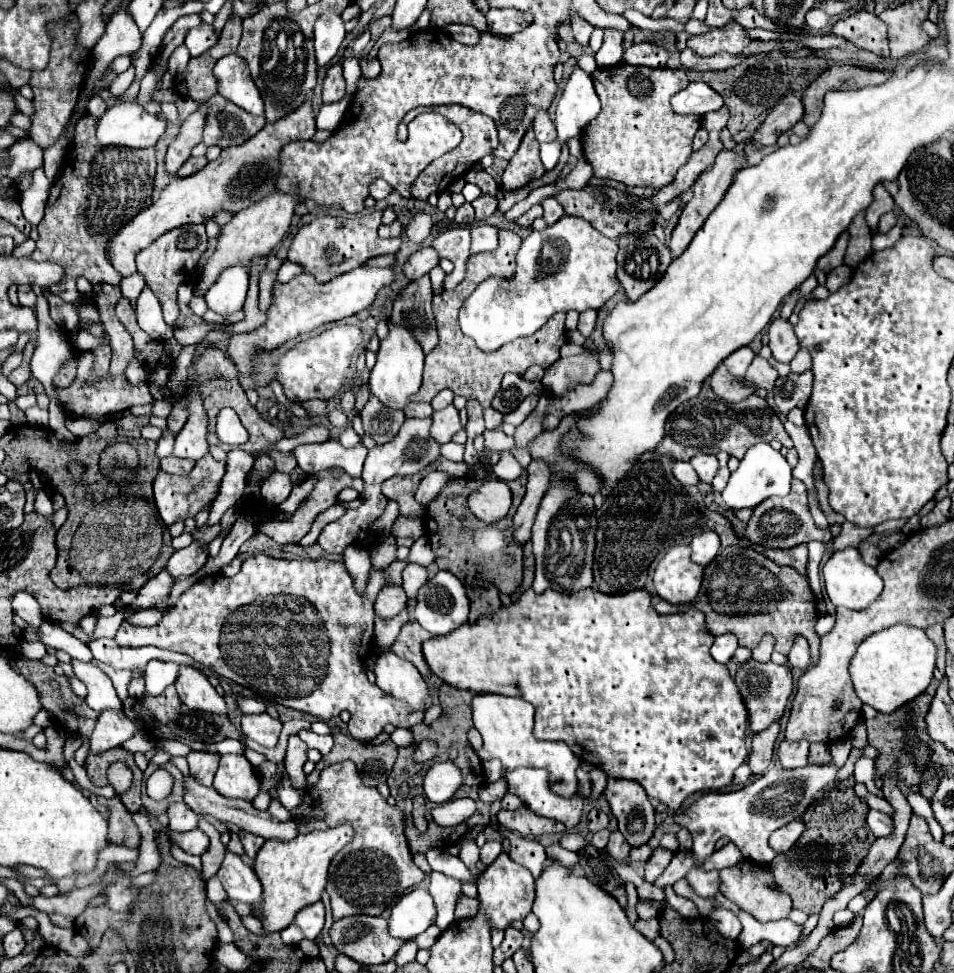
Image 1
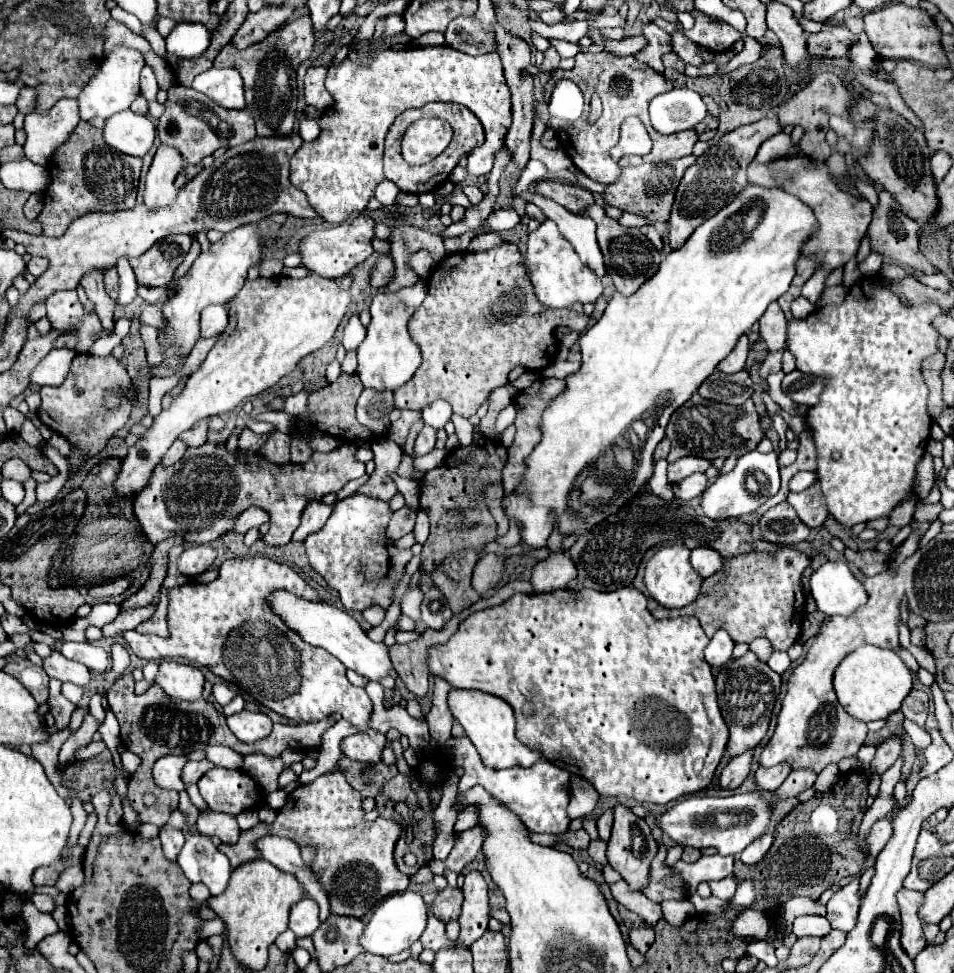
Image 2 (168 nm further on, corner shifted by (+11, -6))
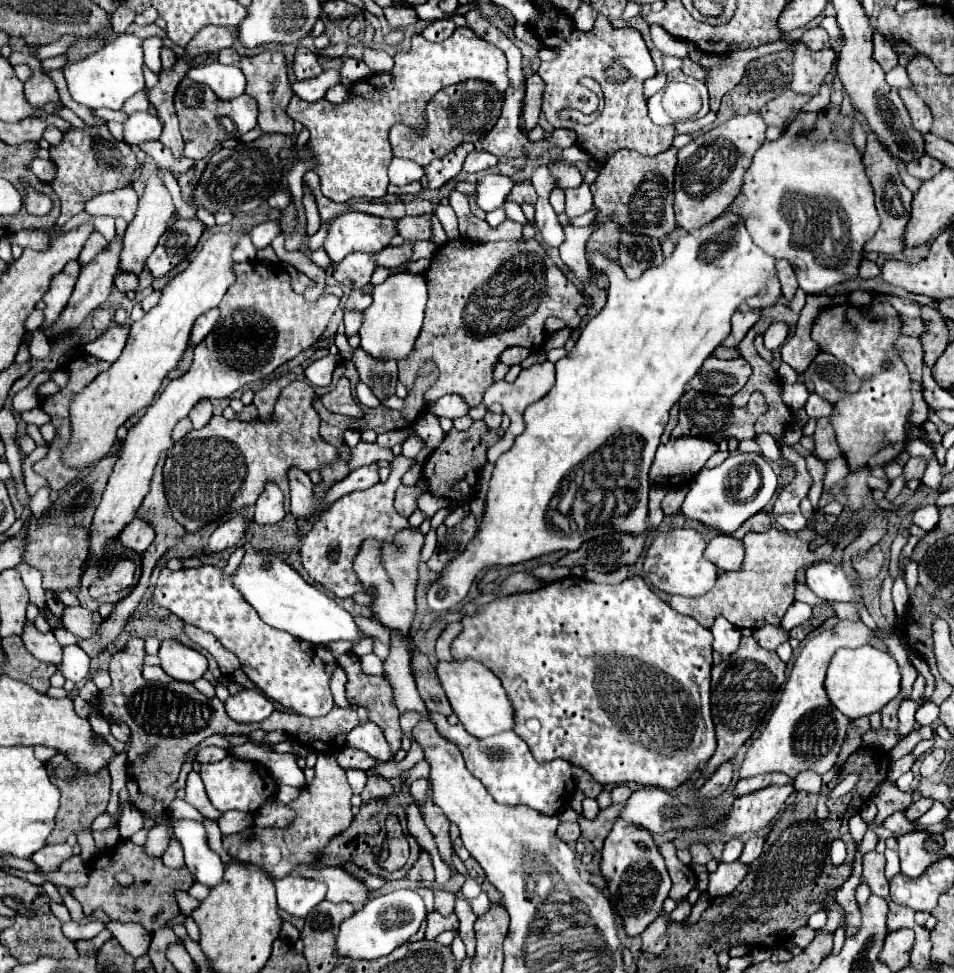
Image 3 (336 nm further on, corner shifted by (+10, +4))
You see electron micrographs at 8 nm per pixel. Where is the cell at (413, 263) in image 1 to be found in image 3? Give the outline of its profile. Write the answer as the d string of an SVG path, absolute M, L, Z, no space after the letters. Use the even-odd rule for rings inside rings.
M349 254L339 264L333 264L331 276L347 288L363 288L369 284L369 278L375 270L375 262L371 254Z

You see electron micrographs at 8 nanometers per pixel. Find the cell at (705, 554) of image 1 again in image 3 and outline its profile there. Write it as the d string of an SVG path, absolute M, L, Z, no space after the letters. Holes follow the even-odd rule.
M725 534L713 538L705 548L705 558L711 560L719 570L725 570L725 572L741 570L743 558L745 558L743 554L745 554L743 540L737 540Z

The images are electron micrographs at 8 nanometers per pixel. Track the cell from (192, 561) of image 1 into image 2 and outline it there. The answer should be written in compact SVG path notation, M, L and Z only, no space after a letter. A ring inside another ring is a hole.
M208 544L190 546L178 556L178 570L180 574L194 578L194 576L200 576L204 570L208 570L214 558L216 558L216 552Z

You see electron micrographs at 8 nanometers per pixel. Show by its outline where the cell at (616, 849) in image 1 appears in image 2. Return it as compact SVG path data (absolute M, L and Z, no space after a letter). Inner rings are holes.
M606 810L600 818L598 818L598 832L600 832L600 840L608 842L610 840L610 828L612 828L612 810Z

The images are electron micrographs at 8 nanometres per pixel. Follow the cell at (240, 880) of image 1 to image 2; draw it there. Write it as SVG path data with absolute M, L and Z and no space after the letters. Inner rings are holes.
M190 834L178 856L178 864L190 882L202 882L212 896L228 888L232 866L208 836Z

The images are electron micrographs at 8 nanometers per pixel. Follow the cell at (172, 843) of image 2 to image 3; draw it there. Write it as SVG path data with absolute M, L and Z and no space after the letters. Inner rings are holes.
M171 840L167 852L163 854L161 860L163 860L165 866L169 866L169 868L181 868L181 866L183 866L183 850L181 850L181 846L177 844L177 840Z

